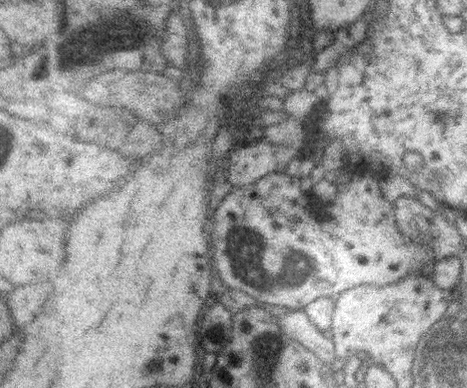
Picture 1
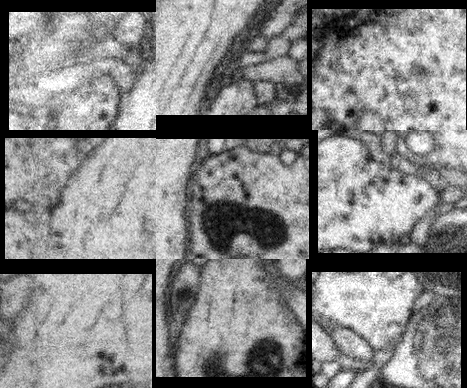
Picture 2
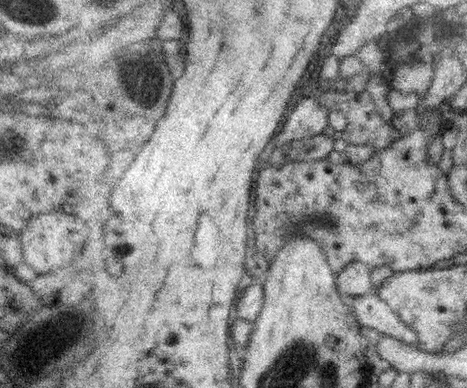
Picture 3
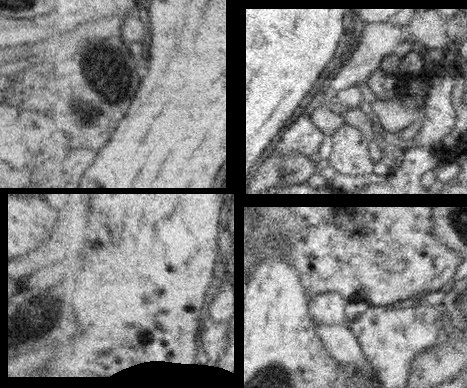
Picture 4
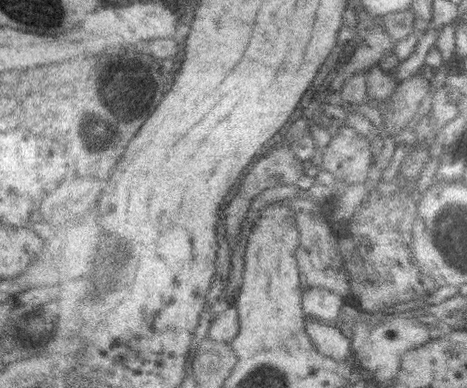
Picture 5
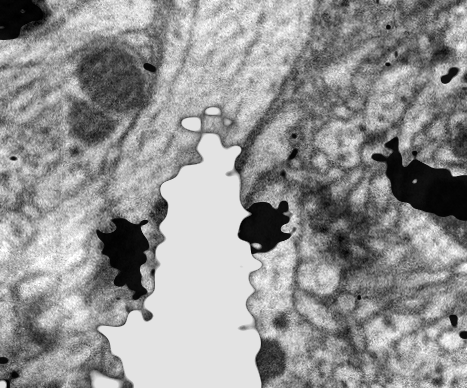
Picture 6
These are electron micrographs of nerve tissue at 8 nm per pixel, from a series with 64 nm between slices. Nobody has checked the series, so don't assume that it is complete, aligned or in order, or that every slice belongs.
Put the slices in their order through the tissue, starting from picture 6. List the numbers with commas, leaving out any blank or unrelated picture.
6, 5, 4, 3, 2, 1

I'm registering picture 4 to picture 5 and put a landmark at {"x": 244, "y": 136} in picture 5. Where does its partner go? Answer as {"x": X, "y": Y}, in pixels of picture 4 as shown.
{"x": 252, "y": 131}

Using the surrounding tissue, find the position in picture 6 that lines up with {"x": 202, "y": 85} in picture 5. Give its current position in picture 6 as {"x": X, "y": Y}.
{"x": 185, "y": 75}

